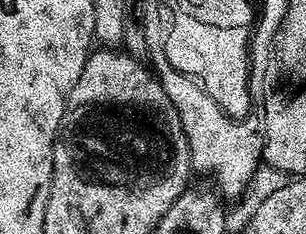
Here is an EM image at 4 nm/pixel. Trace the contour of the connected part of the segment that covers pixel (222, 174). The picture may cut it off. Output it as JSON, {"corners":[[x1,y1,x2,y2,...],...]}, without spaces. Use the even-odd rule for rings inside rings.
{"corners":[[149,41,146,62,160,82,162,92,166,92,170,104,174,106,174,112,178,114,178,120,182,124,182,132,186,132,193,171,216,174,215,189,225,199,239,198,244,193,246,184,250,184,252,173,262,165,264,135,261,127,255,121,252,123,252,120,231,118,195,78,174,68,174,64,170,64,166,56,163,41]]}

